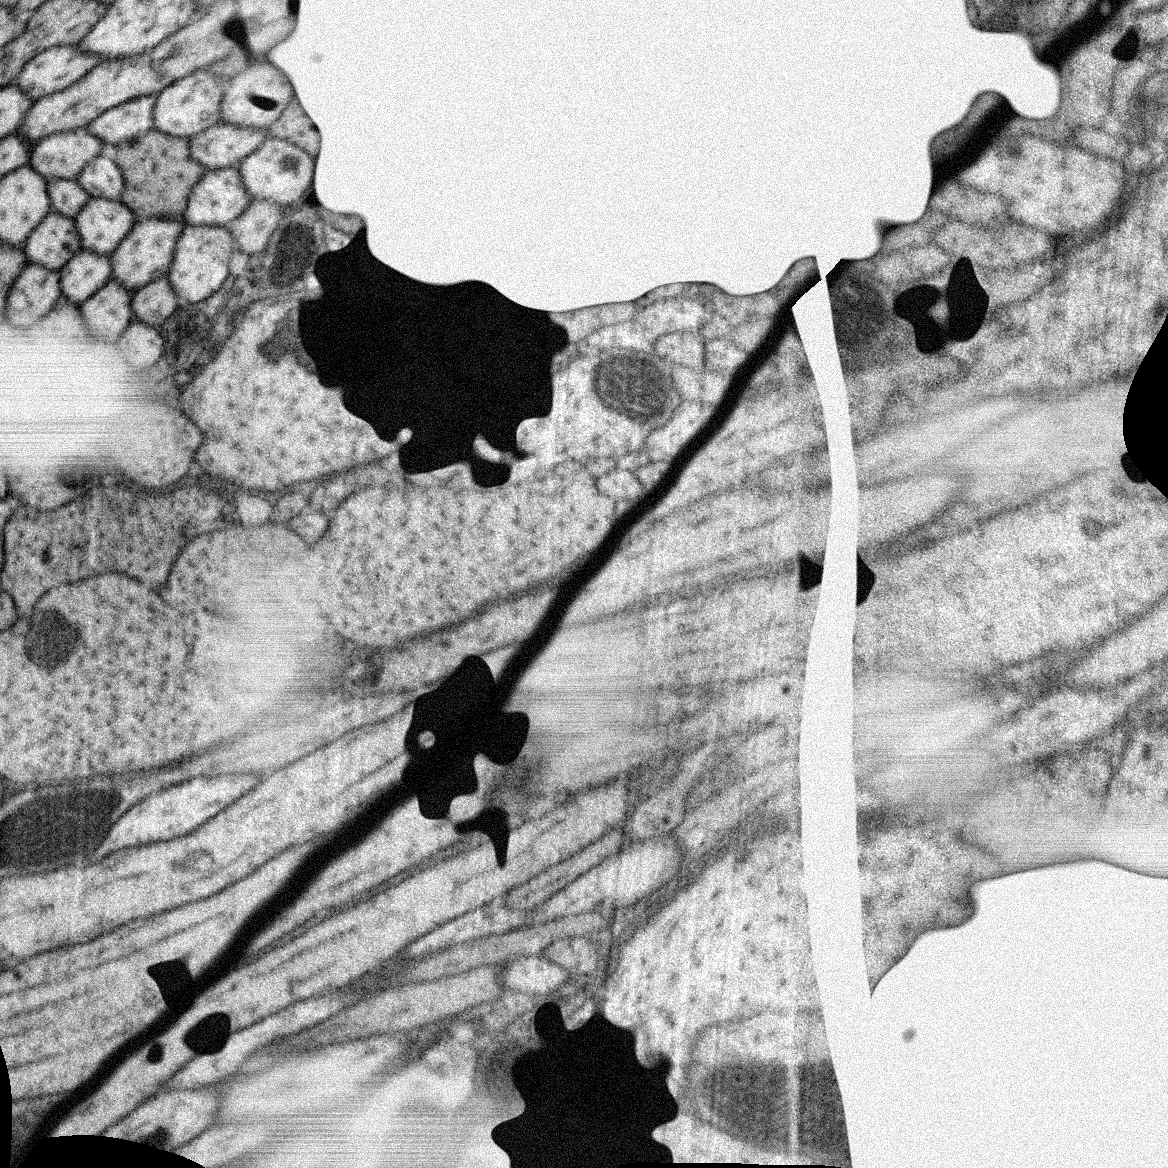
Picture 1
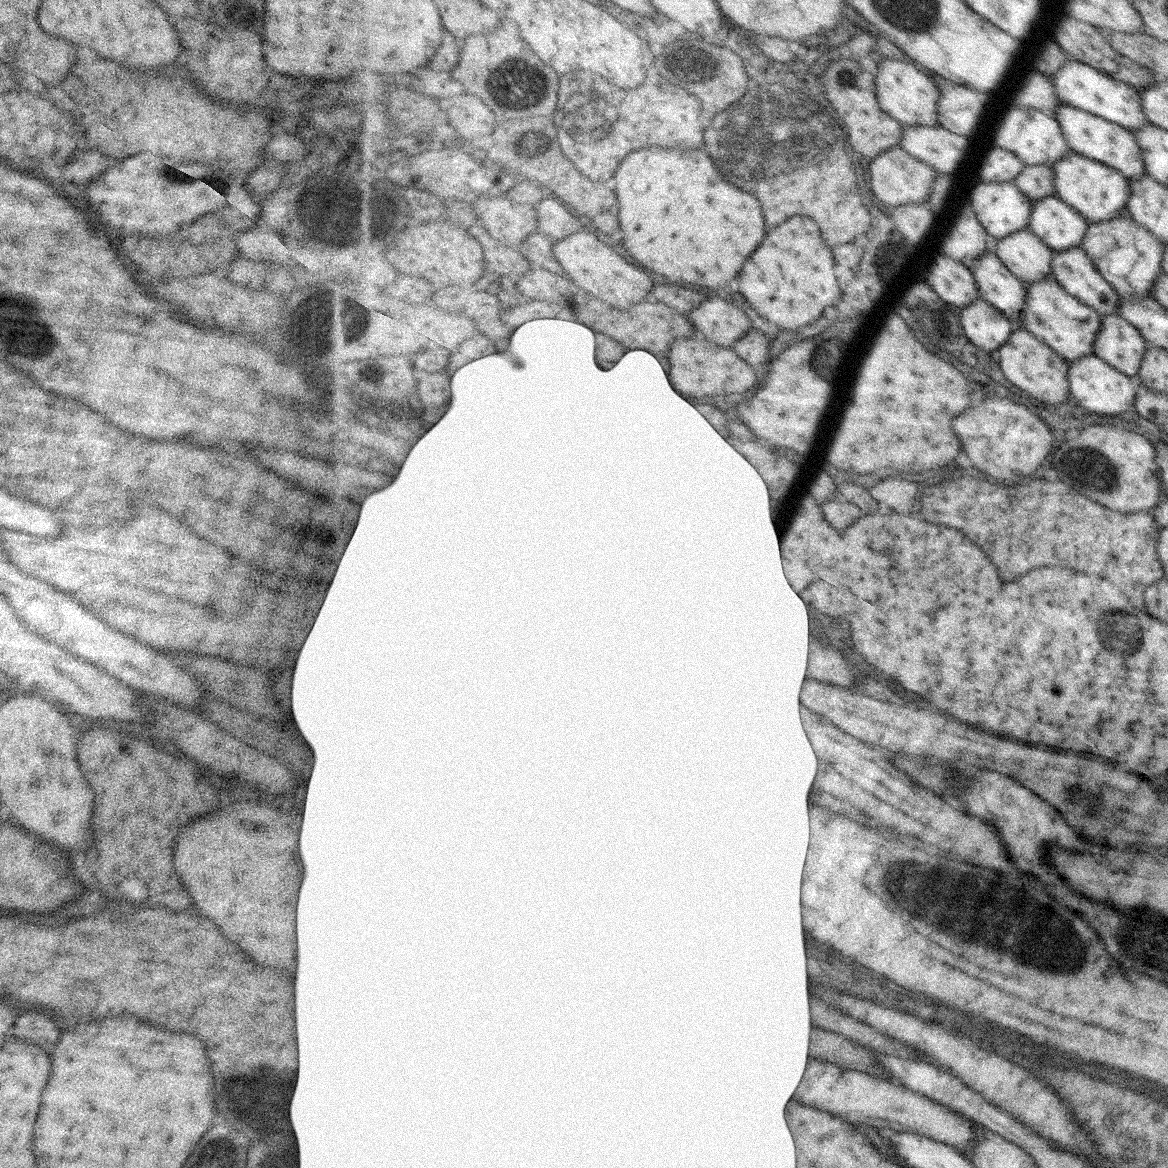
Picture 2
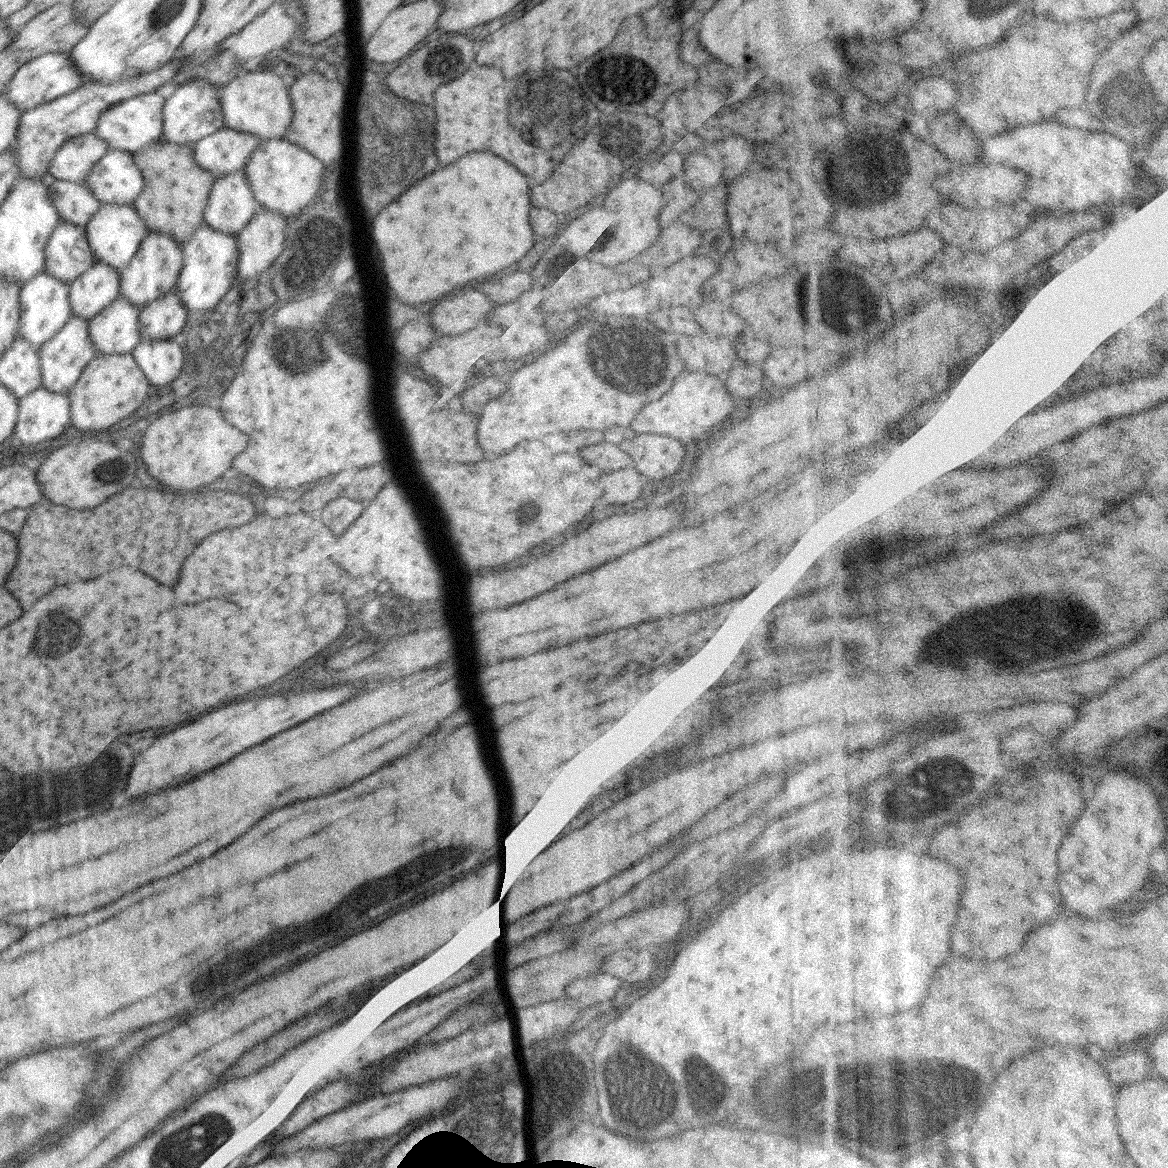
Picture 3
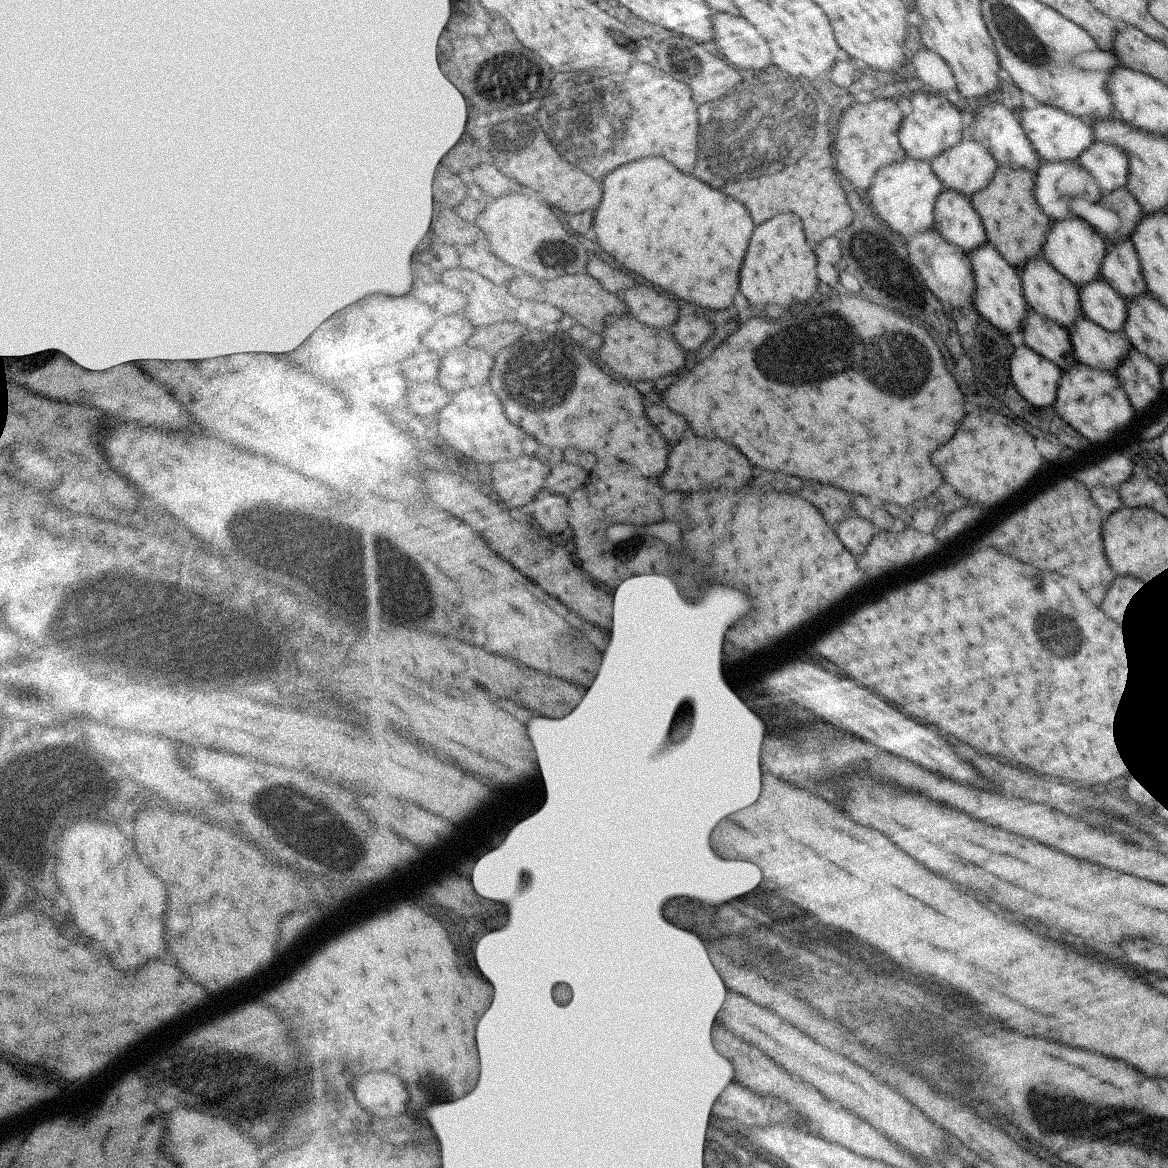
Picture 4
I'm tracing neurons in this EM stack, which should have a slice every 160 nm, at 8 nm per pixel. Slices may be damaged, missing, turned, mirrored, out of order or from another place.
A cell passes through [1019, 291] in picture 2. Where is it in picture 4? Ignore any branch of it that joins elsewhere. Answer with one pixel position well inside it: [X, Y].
[1092, 346]

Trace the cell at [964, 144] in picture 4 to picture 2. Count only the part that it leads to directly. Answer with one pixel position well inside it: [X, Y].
[945, 153]

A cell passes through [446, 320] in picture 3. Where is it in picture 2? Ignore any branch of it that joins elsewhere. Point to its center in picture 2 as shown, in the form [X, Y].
[721, 323]

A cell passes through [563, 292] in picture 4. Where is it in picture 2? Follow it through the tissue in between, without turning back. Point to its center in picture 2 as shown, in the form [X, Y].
[650, 326]

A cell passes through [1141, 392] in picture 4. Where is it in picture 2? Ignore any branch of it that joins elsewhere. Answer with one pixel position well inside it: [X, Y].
[1066, 326]

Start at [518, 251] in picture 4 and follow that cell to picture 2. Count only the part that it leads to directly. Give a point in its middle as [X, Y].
[591, 265]

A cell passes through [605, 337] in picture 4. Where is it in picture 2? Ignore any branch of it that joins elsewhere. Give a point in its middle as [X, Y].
[698, 368]

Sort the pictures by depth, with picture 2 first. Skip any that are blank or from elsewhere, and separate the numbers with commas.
2, 1, 3, 4

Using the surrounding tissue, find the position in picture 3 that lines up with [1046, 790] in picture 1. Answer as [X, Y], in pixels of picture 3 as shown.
[1027, 790]

